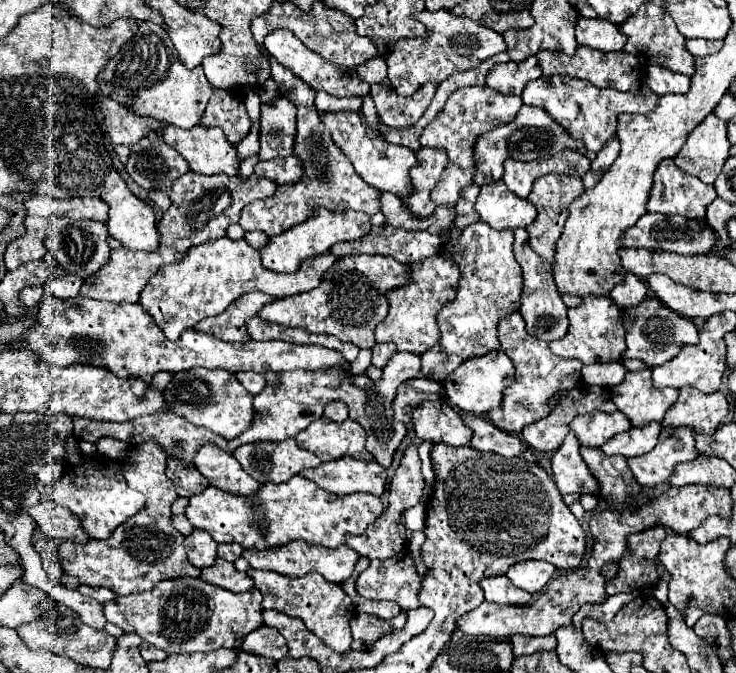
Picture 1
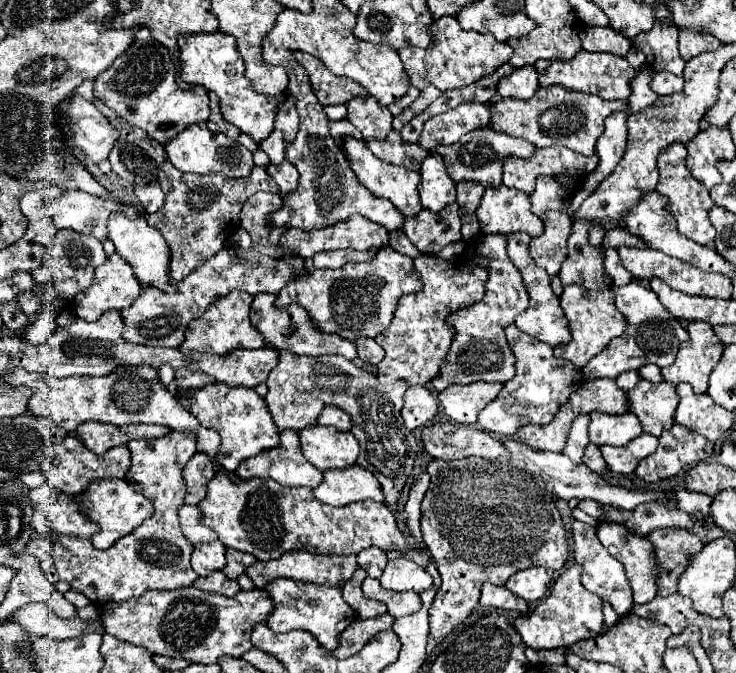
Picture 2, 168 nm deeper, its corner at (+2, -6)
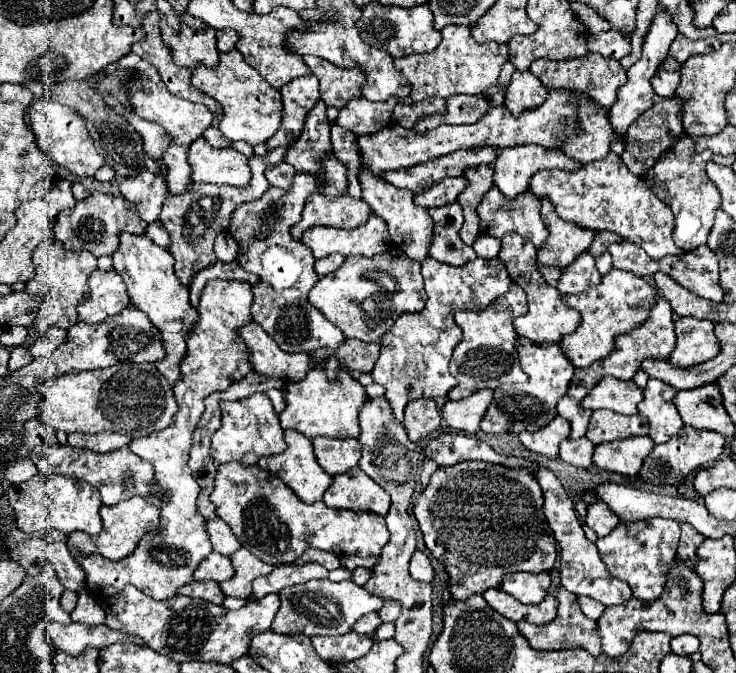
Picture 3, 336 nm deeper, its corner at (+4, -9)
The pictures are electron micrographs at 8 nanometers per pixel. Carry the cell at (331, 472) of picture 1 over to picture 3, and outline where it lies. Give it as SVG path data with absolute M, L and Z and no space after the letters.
M354 467L346 473L334 475L332 485L322 499L328 507L342 509L370 509L378 515L386 515L390 507L390 495L364 475L360 467Z

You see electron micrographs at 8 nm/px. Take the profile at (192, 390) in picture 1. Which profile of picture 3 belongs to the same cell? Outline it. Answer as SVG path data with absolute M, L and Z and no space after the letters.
M254 393L238 401L220 401L220 409L222 409L222 425L218 431L214 431L212 447L210 447L210 455L214 463L222 465L222 463L238 461L240 465L250 467L256 465L258 459L262 457L278 455L286 451L284 431L278 423L278 415L274 413L274 407L264 393Z

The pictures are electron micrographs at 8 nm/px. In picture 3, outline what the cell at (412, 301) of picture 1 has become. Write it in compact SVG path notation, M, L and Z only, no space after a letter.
M432 257L422 261L422 277L426 283L428 301L418 313L402 313L394 327L380 341L378 367L374 367L374 383L386 389L386 399L390 401L396 419L404 419L404 407L412 399L420 397L446 397L446 393L456 385L456 379L448 373L448 363L454 347L462 339L460 327L454 323L454 311L460 309L484 309L494 299L502 297L510 287L510 277L500 259L482 259L452 267Z

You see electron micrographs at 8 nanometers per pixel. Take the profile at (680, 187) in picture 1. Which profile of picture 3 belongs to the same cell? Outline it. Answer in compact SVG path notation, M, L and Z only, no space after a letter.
M686 135L680 137L676 145L666 151L658 159L658 163L644 175L644 183L654 191L658 199L662 199L672 209L675 217L674 243L684 251L694 251L696 247L706 243L714 223L714 211L720 209L718 189L706 175L706 163L710 157L710 151L694 153L694 139Z

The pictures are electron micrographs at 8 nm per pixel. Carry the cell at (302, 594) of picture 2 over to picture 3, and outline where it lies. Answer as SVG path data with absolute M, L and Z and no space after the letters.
M330 579L308 581L308 583L292 585L280 591L280 609L272 623L272 631L284 633L284 635L304 633L308 637L344 635L352 631L352 625L356 623L358 617L378 611L380 607L382 607L382 601L370 593L366 595L364 587L356 585L354 581L340 581L340 583L332 583Z

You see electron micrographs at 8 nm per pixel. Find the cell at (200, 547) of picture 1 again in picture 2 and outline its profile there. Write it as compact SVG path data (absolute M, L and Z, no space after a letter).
M218 540L210 544L196 544L192 552L192 570L198 576L208 576L214 570L222 570L226 564L224 552L226 548Z

